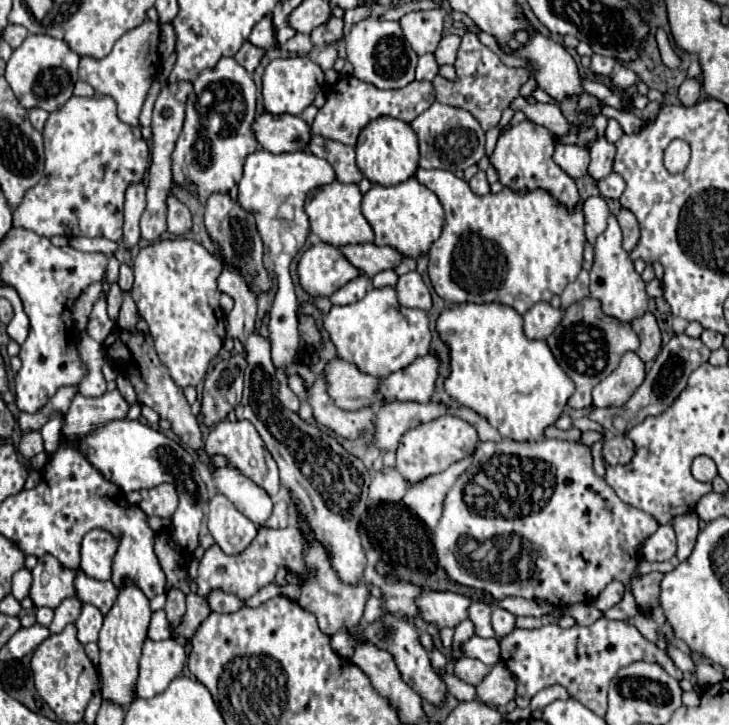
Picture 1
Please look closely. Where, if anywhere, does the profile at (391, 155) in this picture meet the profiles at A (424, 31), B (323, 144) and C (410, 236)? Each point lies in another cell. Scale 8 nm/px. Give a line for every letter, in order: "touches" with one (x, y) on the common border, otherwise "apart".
A: apart
B: touches (357, 163)
C: touches (394, 184)

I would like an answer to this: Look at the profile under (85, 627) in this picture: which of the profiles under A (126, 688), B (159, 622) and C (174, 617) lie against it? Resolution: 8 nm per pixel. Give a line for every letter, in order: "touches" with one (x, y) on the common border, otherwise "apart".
A: touches (100, 628)
B: apart
C: apart

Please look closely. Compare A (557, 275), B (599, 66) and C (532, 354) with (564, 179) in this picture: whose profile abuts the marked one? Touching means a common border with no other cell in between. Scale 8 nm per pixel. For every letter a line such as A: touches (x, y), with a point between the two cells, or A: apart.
A: touches (548, 191)
B: apart
C: apart

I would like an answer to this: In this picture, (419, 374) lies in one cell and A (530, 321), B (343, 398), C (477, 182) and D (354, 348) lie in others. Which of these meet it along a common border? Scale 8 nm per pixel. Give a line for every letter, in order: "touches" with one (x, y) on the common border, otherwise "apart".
A: apart
B: touches (381, 391)
C: apart
D: touches (405, 366)

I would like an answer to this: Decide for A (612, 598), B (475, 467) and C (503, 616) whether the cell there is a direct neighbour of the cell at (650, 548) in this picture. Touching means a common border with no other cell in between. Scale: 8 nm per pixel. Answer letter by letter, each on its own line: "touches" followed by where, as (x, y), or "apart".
A: apart
B: touches (646, 540)
C: apart

